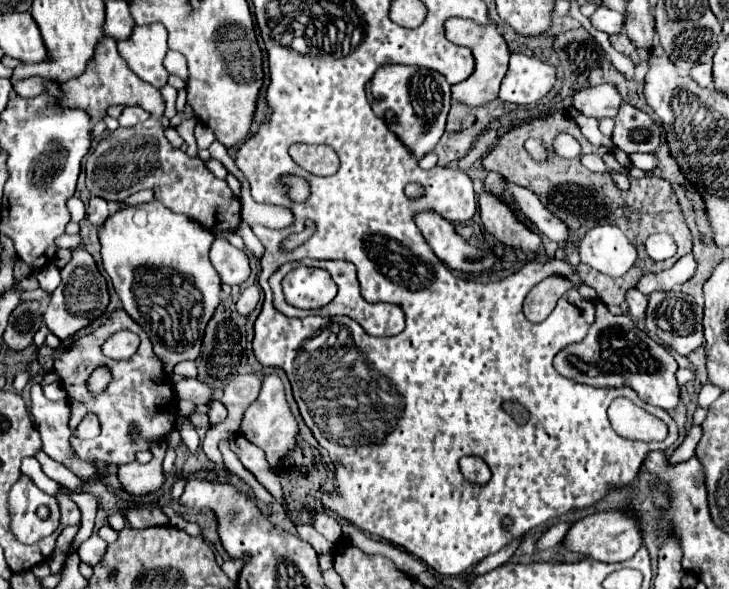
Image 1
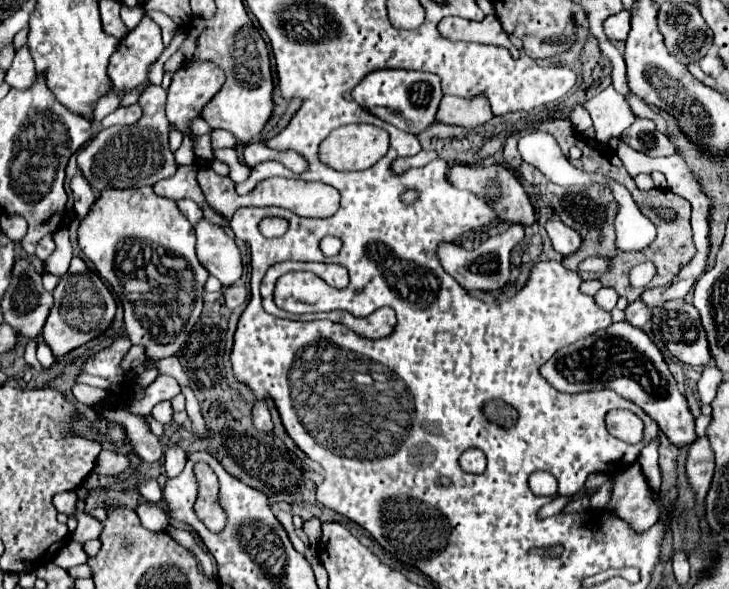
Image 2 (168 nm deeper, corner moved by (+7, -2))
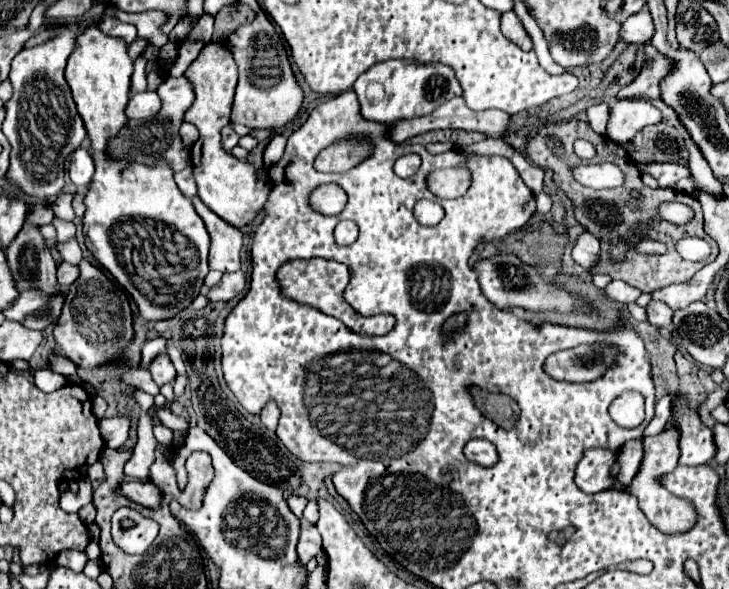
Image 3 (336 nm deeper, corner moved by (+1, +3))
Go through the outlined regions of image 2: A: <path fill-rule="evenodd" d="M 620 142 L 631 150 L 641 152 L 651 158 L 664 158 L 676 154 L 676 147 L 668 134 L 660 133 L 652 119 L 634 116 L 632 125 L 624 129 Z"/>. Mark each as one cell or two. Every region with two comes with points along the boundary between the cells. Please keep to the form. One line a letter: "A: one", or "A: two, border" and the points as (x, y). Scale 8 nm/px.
A: one

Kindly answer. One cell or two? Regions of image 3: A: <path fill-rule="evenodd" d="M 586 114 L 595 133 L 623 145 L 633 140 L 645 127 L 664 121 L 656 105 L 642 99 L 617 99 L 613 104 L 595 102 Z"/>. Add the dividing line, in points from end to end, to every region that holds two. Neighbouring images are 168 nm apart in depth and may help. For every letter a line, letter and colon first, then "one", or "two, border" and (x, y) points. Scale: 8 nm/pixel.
A: two, border (612, 104), (607, 120), (606, 136)

